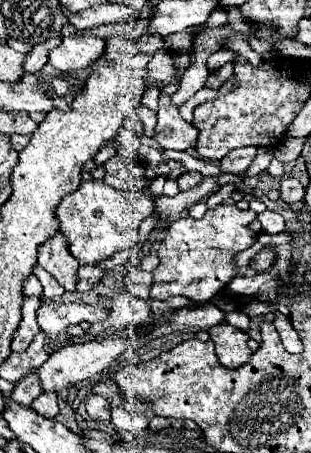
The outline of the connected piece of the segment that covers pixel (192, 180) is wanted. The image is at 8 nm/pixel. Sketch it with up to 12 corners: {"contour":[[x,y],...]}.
{"contour":[[187,171],[177,179],[179,189],[195,187],[201,179],[201,173]]}

